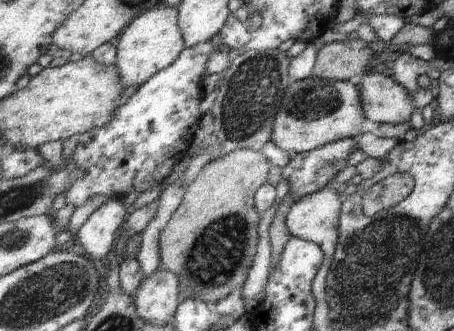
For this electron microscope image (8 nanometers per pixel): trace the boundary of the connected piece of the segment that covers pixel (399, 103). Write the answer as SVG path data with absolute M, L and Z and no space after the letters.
M379 70L364 74L356 81L362 94L362 103L366 118L377 122L377 124L393 123L399 124L409 122L411 114L415 112L415 104L412 94L399 84L393 76L386 76Z

